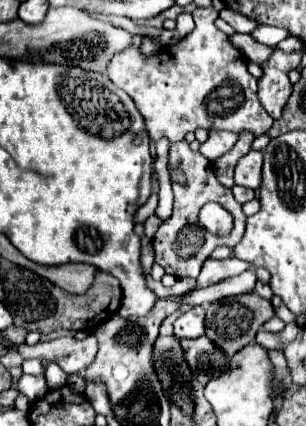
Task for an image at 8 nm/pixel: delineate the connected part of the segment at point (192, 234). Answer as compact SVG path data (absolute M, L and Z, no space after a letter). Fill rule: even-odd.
M186 139L170 145L170 165L180 165L182 171L186 173L188 181L186 181L186 185L172 185L172 189L174 189L174 211L158 229L156 237L152 239L152 245L154 245L156 261L166 269L166 273L170 273L174 277L194 277L196 279L198 271L202 269L202 263L210 257L210 253L216 247L224 247L224 245L236 247L236 243L240 243L244 229L246 229L246 215L242 213L242 205L234 199L232 189L226 189L216 179L212 163L200 151L192 151L190 143ZM208 201L216 201L232 213L234 231L228 237L210 235L210 233L202 231L202 227L198 225L198 211ZM182 249L186 251L188 257L182 257Z

